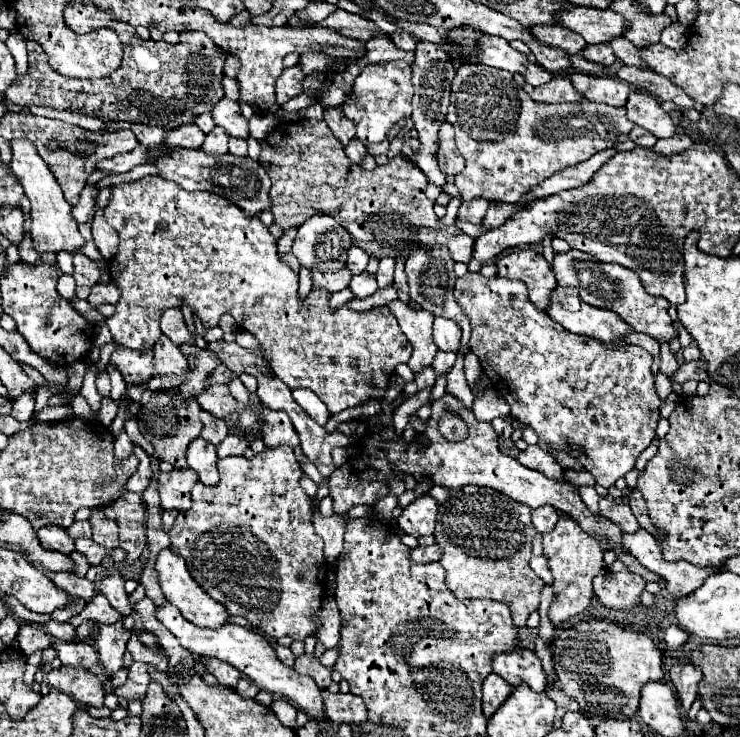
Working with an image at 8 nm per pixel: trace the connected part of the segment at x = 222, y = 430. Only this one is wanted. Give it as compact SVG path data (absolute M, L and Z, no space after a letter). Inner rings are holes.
M201 412L201 422L203 422L203 430L201 430L201 438L205 438L207 442L211 442L213 446L221 444L223 438L229 434L227 424L223 418L215 418L209 412Z

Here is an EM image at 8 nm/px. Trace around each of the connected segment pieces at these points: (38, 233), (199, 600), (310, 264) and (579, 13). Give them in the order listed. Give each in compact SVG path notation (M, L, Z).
M15 140L13 142L13 160L9 168L19 178L25 196L31 200L31 240L37 252L79 252L85 244L83 236L79 234L77 222L71 216L71 206L61 196L61 188L55 176L49 172L49 166L37 156L37 150L29 144L29 140Z
M165 548L159 552L157 556L157 562L155 562L155 568L157 568L157 574L159 574L159 584L163 588L163 594L165 598L179 608L179 612L183 614L185 620L193 622L195 626L201 626L201 628L221 628L227 624L229 620L229 614L227 610L215 602L207 592L203 592L199 588L199 584L191 578L187 566L185 566L185 560L181 560L181 556L173 554L171 548Z
M319 212L299 226L291 252L311 272L333 272L345 266L349 244L349 232L331 216Z
M571 8L565 10L559 16L559 24L581 34L587 44L603 44L609 42L617 36L623 36L623 32L629 28L629 22L615 14L613 10L609 12L597 12L597 8Z

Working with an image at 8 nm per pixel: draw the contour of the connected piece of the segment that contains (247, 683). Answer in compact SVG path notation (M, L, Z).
M241 678L235 690L237 690L237 694L243 696L243 698L255 698L257 692L259 692L259 688L257 688L249 678Z

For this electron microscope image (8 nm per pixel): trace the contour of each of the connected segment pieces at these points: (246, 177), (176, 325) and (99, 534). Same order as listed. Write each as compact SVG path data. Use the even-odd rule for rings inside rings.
M169 148L169 152L173 152L173 156L165 156L165 160L155 162L155 166L159 168L159 174L165 180L173 180L185 190L207 190L207 192L225 196L249 216L257 216L263 208L271 206L271 200L269 200L271 180L259 162L251 158L239 158L233 154L211 156L211 154L205 154L203 150L191 150L191 148Z
M177 308L163 312L163 316L161 316L161 332L165 336L169 336L169 340L175 342L175 344L185 344L185 342L193 344L195 342L193 332L187 328L187 324L183 320L183 314Z
M97 508L91 514L91 526L93 526L93 540L103 546L109 548L109 552L113 552L119 546L119 538L117 538L117 522L115 520L107 520L103 510Z

